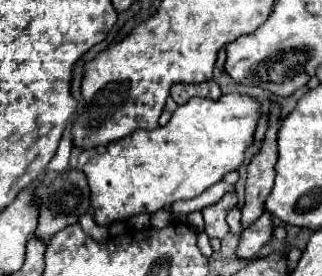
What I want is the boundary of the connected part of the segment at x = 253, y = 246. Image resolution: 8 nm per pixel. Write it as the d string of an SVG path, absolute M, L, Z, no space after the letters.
M265 212L261 218L257 218L251 226L245 228L239 246L235 250L235 256L239 260L253 258L269 242L271 236L273 236L273 222L271 222L271 214Z

